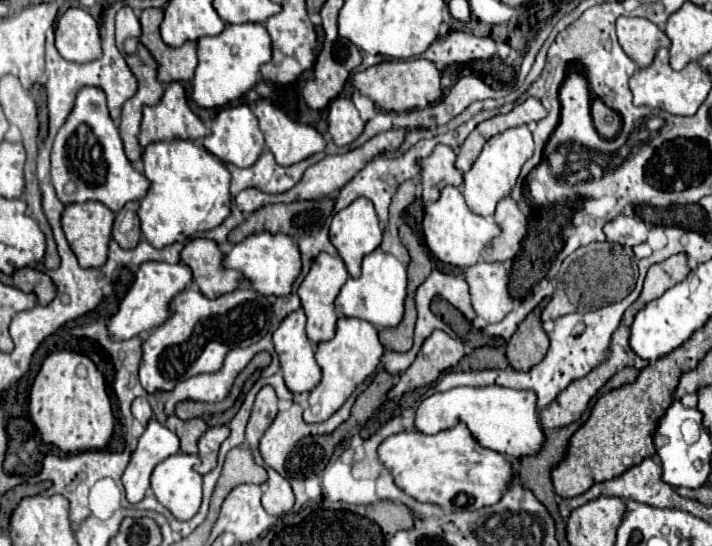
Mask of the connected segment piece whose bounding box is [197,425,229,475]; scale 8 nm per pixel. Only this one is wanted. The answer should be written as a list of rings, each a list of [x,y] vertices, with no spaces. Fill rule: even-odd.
[[[227,425],[207,429],[205,435],[201,435],[201,439],[199,439],[199,459],[201,459],[201,465],[197,467],[197,471],[199,471],[201,475],[209,473],[209,471],[217,465],[219,447],[221,447],[221,443],[223,443],[227,437],[229,437],[229,427],[227,427]]]

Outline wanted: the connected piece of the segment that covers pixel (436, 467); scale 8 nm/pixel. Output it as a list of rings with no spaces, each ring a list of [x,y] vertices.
[[[463,423],[435,435],[421,431],[397,433],[381,443],[379,459],[393,473],[399,489],[417,501],[435,503],[447,511],[481,509],[499,503],[515,475],[513,463],[501,453],[481,447]]]

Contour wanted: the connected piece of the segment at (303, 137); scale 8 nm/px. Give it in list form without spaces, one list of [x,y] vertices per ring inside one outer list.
[[[259,101],[255,107],[259,127],[265,135],[265,143],[275,155],[275,161],[283,167],[299,163],[325,149],[325,139],[313,127],[291,121],[281,109],[269,101]]]

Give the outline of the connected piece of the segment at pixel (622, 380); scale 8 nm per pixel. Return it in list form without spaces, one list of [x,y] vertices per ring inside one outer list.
[[[625,367],[621,371],[617,371],[617,375],[613,375],[613,379],[609,379],[609,383],[605,383],[605,387],[599,391],[599,395],[605,395],[607,391],[611,389],[617,389],[621,385],[627,385],[627,383],[633,383],[637,379],[639,371],[635,367]]]

